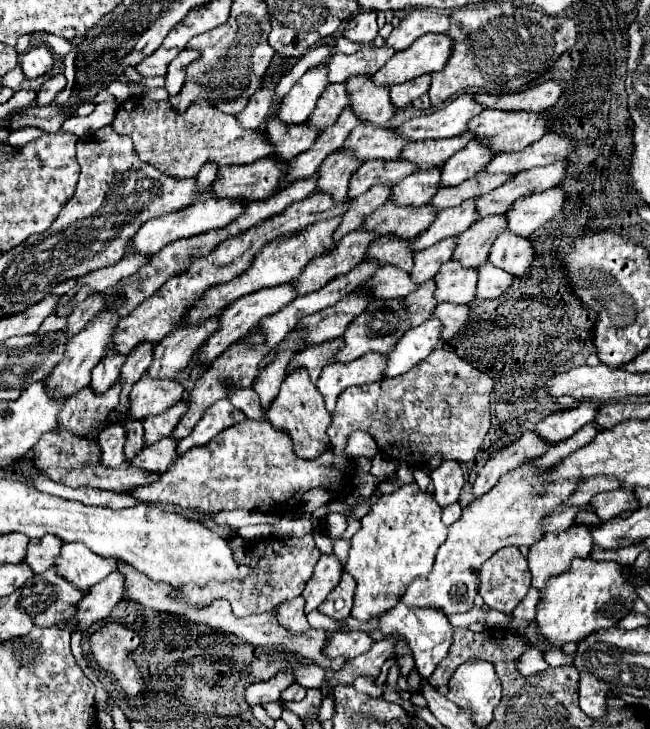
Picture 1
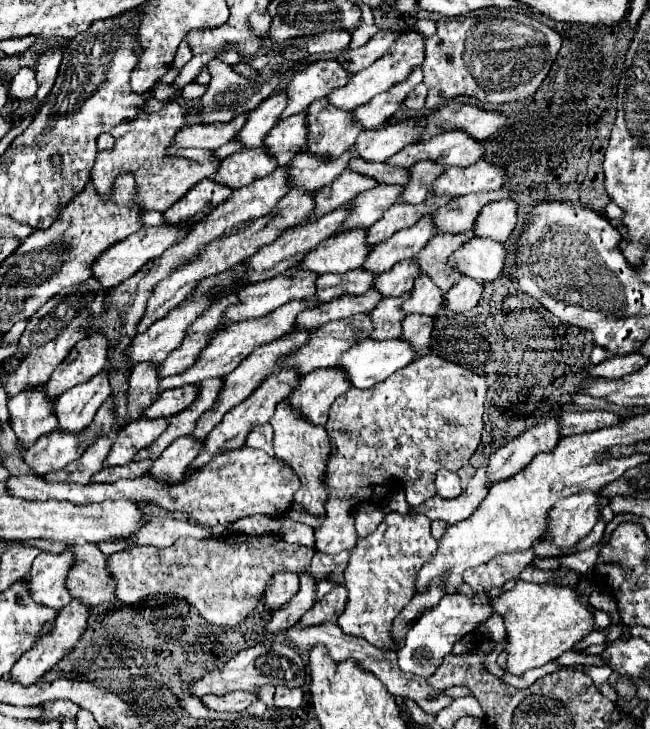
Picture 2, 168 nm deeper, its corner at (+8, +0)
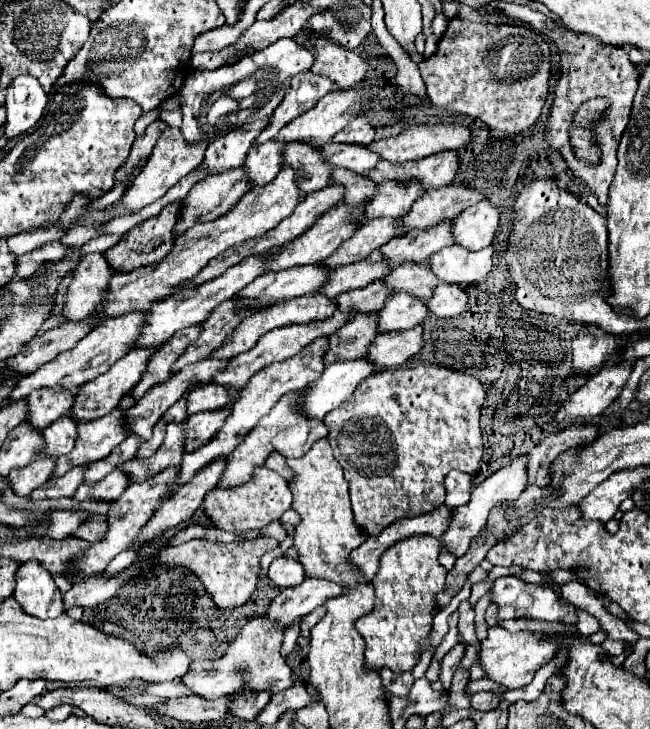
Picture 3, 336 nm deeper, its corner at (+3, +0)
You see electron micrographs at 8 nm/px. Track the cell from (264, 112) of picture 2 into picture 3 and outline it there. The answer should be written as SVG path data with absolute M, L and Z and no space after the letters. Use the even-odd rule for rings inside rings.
M237 128L225 136L217 138L215 142L211 142L207 146L205 158L199 166L199 170L207 170L207 174L219 174L219 172L227 172L227 170L243 166L245 154L247 154L249 146L255 142L259 132L261 130Z

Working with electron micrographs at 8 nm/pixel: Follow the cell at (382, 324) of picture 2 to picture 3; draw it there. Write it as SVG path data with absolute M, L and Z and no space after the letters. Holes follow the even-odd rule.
M355 314L343 328L329 336L329 350L325 352L325 362L333 364L339 360L363 358L367 346L377 336L377 314L365 316Z

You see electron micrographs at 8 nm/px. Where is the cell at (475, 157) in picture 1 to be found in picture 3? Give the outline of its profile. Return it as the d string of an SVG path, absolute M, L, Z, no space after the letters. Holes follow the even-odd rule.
M381 182L377 186L377 194L369 198L363 210L363 220L373 220L373 218L401 218L413 200L421 196L423 188L417 182Z

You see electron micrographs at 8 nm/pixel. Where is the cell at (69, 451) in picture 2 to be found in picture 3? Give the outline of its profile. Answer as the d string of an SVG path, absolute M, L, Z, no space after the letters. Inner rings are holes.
M37 458L33 460L29 466L25 468L19 468L19 470L11 470L7 480L9 480L9 486L11 490L17 494L17 496L29 496L37 486L41 486L43 482L49 480L51 472L53 472L53 466L55 462L51 458Z

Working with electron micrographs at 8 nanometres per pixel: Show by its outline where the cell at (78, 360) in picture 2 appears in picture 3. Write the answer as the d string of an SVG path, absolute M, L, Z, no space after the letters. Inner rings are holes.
M39 388L29 394L27 398L27 422L35 430L43 430L49 422L69 414L73 406L73 396L77 390L49 390Z

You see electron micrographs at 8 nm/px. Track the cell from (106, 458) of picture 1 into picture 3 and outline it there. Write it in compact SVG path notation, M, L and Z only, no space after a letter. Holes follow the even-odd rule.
M71 468L65 476L55 478L51 482L45 482L43 486L39 486L37 490L31 492L31 500L39 502L45 498L71 498L77 490L77 486L83 482L83 474L87 468Z

